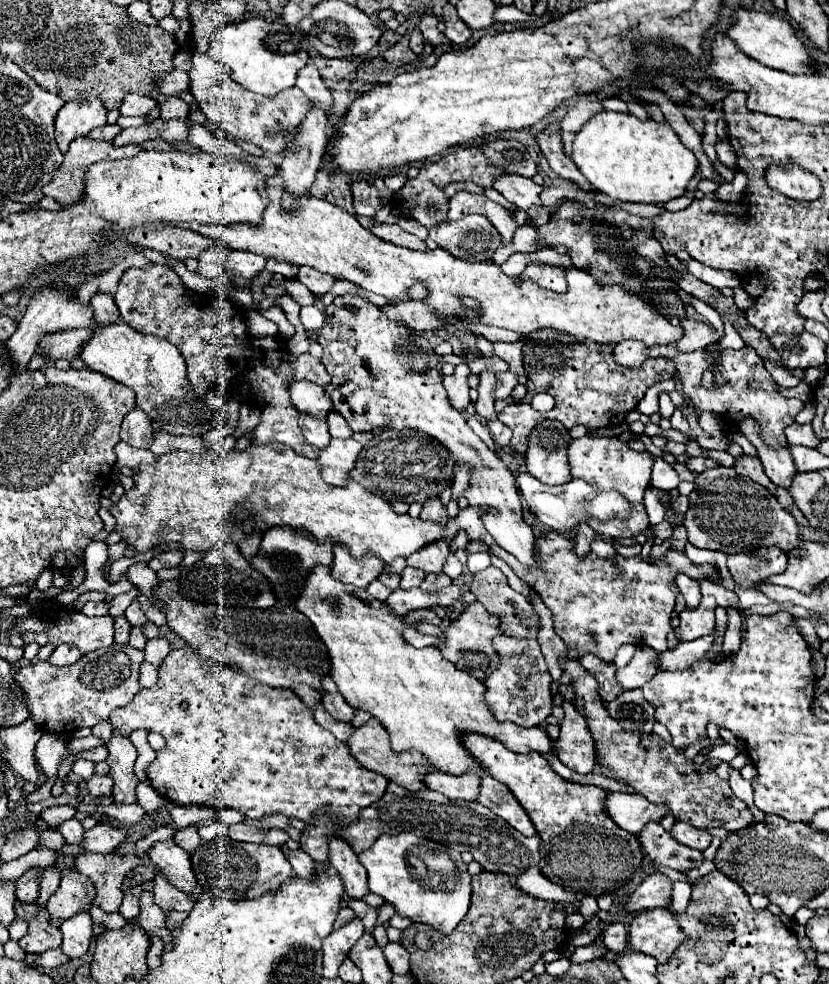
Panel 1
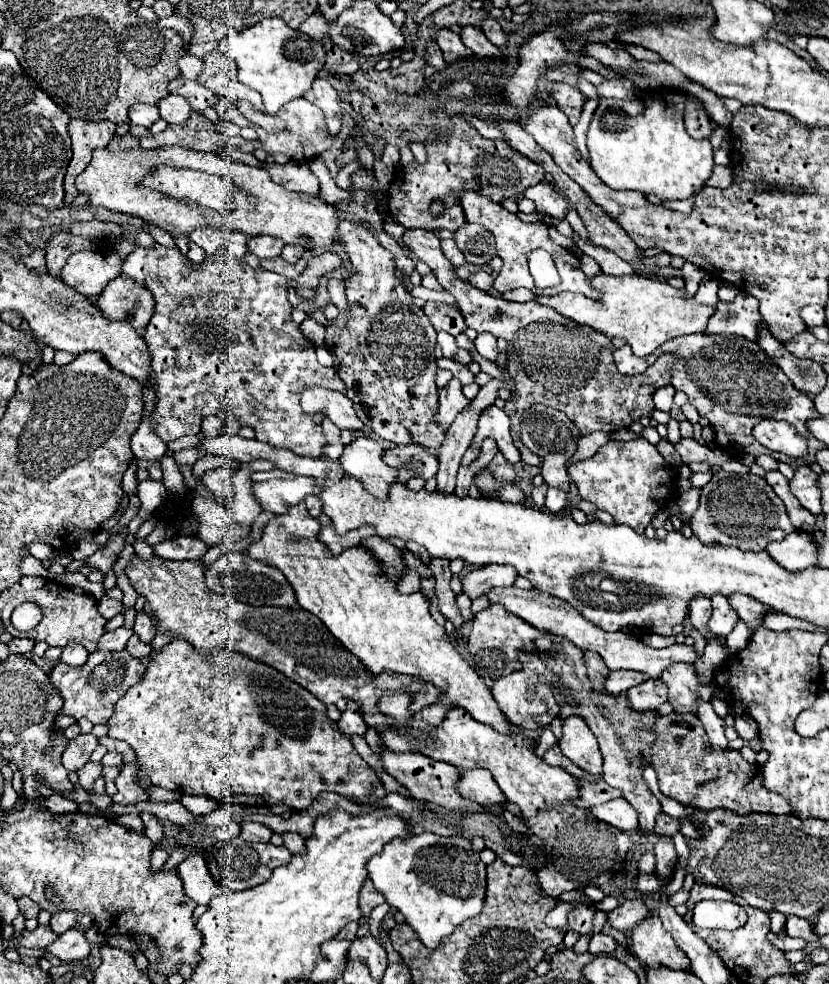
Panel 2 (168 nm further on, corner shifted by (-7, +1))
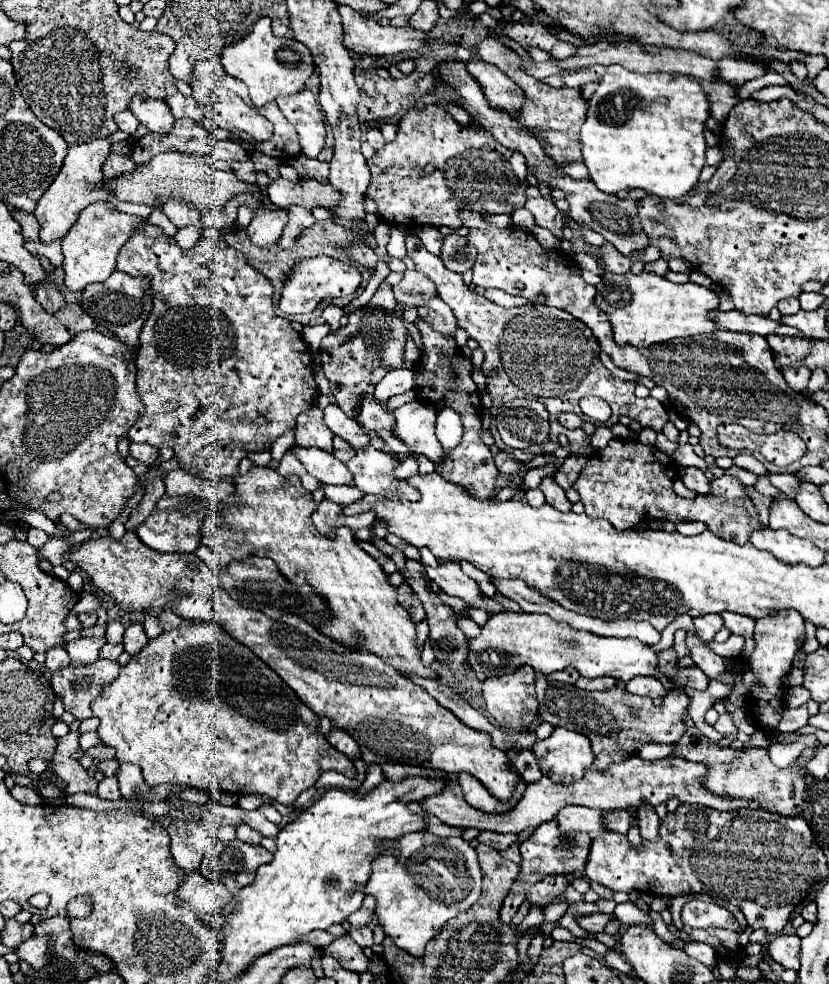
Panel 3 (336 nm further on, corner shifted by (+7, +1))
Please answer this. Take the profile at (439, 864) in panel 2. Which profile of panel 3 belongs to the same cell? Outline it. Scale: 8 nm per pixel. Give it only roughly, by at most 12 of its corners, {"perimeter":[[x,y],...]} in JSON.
{"perimeter":[[382,840],[364,892],[394,944],[422,956],[480,898],[468,842]]}

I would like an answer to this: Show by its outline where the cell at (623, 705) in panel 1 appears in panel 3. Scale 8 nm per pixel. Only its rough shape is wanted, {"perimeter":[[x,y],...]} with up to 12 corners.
{"perimeter":[[638,676],[624,684],[630,694],[652,700],[666,696],[654,676]]}

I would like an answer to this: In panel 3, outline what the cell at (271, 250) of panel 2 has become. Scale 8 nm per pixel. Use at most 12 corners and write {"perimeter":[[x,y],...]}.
{"perimeter":[[266,210],[246,228],[254,246],[278,242],[286,210]]}

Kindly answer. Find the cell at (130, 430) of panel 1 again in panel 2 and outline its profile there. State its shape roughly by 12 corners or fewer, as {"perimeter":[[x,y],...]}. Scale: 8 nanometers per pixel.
{"perimeter":[[146,416],[132,436],[138,460],[158,460],[166,444]]}

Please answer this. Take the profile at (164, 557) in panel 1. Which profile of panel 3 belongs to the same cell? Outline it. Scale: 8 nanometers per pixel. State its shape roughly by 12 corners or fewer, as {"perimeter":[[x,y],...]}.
{"perimeter":[[214,508],[152,512],[138,538],[156,552],[194,552]]}

